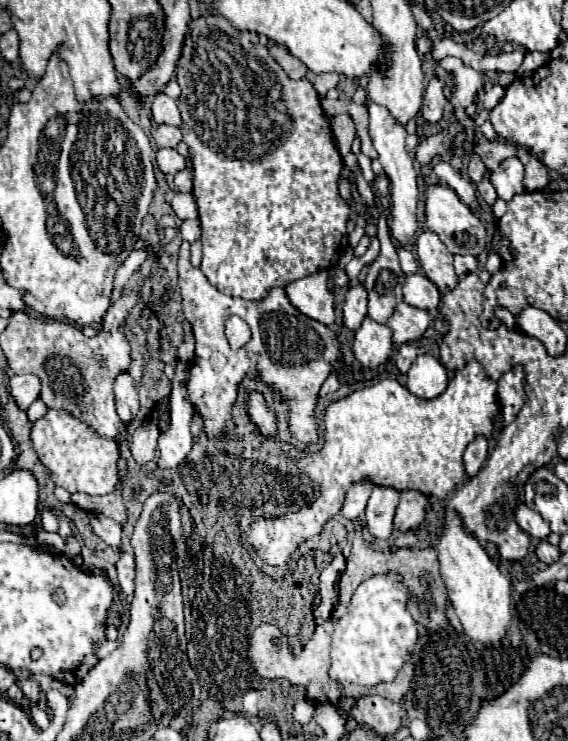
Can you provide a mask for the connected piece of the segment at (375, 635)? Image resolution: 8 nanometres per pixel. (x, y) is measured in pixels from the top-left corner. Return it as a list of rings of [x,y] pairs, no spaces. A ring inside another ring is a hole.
[[[398,573],[368,577],[354,591],[346,615],[342,615],[332,633],[330,643],[330,677],[336,685],[358,683],[378,685],[394,681],[406,657],[418,643],[418,625],[406,609],[410,591]]]

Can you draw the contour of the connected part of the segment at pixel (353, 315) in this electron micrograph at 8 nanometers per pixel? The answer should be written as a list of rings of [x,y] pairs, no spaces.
[[[356,283],[352,287],[348,287],[346,295],[344,295],[344,325],[352,331],[356,331],[362,323],[362,319],[366,317],[366,305],[368,305],[368,297],[366,297],[366,289],[362,283]]]

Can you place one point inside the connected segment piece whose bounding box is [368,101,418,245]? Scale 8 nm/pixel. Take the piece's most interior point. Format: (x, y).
(388, 136)

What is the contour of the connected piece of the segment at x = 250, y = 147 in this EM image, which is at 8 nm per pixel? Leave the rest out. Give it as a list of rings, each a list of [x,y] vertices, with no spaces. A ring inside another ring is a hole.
[[[202,15],[200,19],[194,19],[190,23],[190,35],[184,41],[182,57],[176,67],[176,77],[182,87],[180,95],[180,113],[182,113],[182,135],[184,141],[190,147],[192,155],[192,169],[194,169],[194,199],[198,203],[198,213],[200,213],[200,223],[202,223],[202,241],[204,241],[204,253],[202,253],[202,263],[200,271],[206,275],[206,279],[222,293],[242,297],[242,299],[252,299],[258,301],[266,297],[268,289],[272,287],[286,287],[290,281],[302,279],[306,275],[312,275],[322,269],[330,269],[332,265],[338,263],[338,259],[344,255],[348,249],[348,233],[346,233],[346,223],[350,217],[350,205],[346,205],[346,199],[340,197],[338,193],[338,177],[342,169],[342,157],[336,151],[334,139],[332,139],[332,129],[330,123],[320,107],[318,93],[314,91],[312,83],[308,79],[290,79],[282,67],[270,57],[268,49],[258,43],[258,35],[250,31],[240,31],[232,27],[224,17],[220,15]]]

